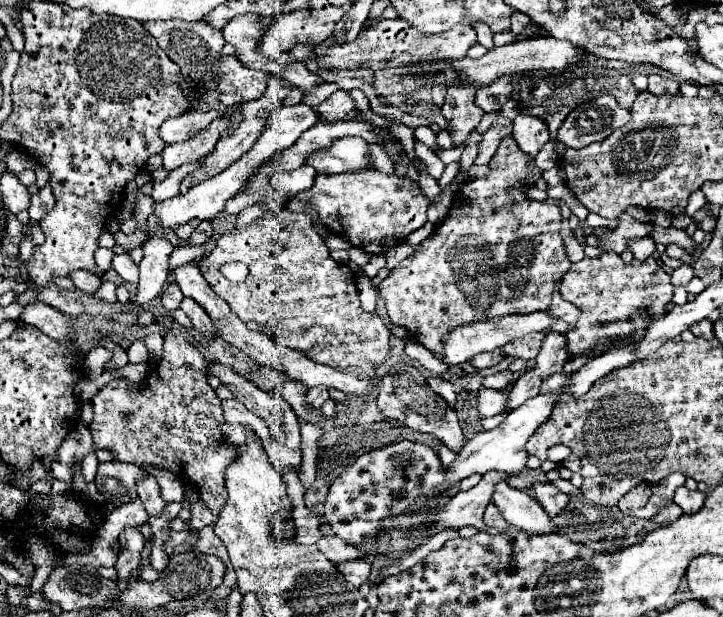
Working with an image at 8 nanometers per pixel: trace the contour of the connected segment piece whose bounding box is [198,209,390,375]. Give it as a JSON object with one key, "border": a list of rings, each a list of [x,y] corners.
{"border":[[[286,209],[280,213],[268,211],[262,219],[256,219],[248,227],[220,237],[214,251],[198,265],[214,293],[228,301],[232,311],[244,323],[256,321],[272,325],[276,341],[284,347],[306,353],[316,363],[324,363],[352,375],[366,375],[384,363],[390,351],[390,331],[380,317],[372,317],[360,307],[354,271],[346,263],[338,263],[330,257],[330,251],[314,231],[308,213],[290,213]]]}

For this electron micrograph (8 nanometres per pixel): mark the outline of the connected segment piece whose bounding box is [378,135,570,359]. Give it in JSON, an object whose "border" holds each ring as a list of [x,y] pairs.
{"border":[[[504,137],[498,151],[490,159],[490,173],[486,177],[466,181],[440,229],[422,241],[414,257],[402,261],[378,285],[392,323],[406,327],[410,339],[422,343],[428,351],[438,355],[438,359],[442,359],[442,339],[462,323],[494,319],[508,313],[534,313],[548,309],[554,287],[570,269],[570,259],[560,233],[560,207],[532,201],[524,195],[524,185],[540,179],[540,171],[534,165],[528,171],[526,165],[528,155],[518,147],[518,143],[514,143],[514,137]]]}

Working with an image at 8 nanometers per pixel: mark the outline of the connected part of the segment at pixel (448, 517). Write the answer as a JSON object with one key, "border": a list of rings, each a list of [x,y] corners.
{"border":[[[488,471],[478,485],[474,485],[468,491],[458,491],[442,509],[438,509],[436,515],[430,517],[432,529],[424,535],[424,539],[432,533],[438,533],[446,527],[466,527],[474,525],[480,531],[486,531],[489,527],[482,521],[482,513],[490,503],[490,493],[494,493],[494,483],[498,479],[510,479],[510,475],[498,475],[498,471]]]}

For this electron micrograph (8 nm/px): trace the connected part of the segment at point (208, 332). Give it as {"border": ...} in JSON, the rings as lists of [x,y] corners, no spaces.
{"border":[[[182,299],[182,311],[192,319],[194,329],[204,337],[204,339],[212,339],[214,337],[214,325],[210,323],[210,315],[206,315],[206,311],[202,311],[202,307],[198,307],[198,303],[194,303],[194,299]]]}

